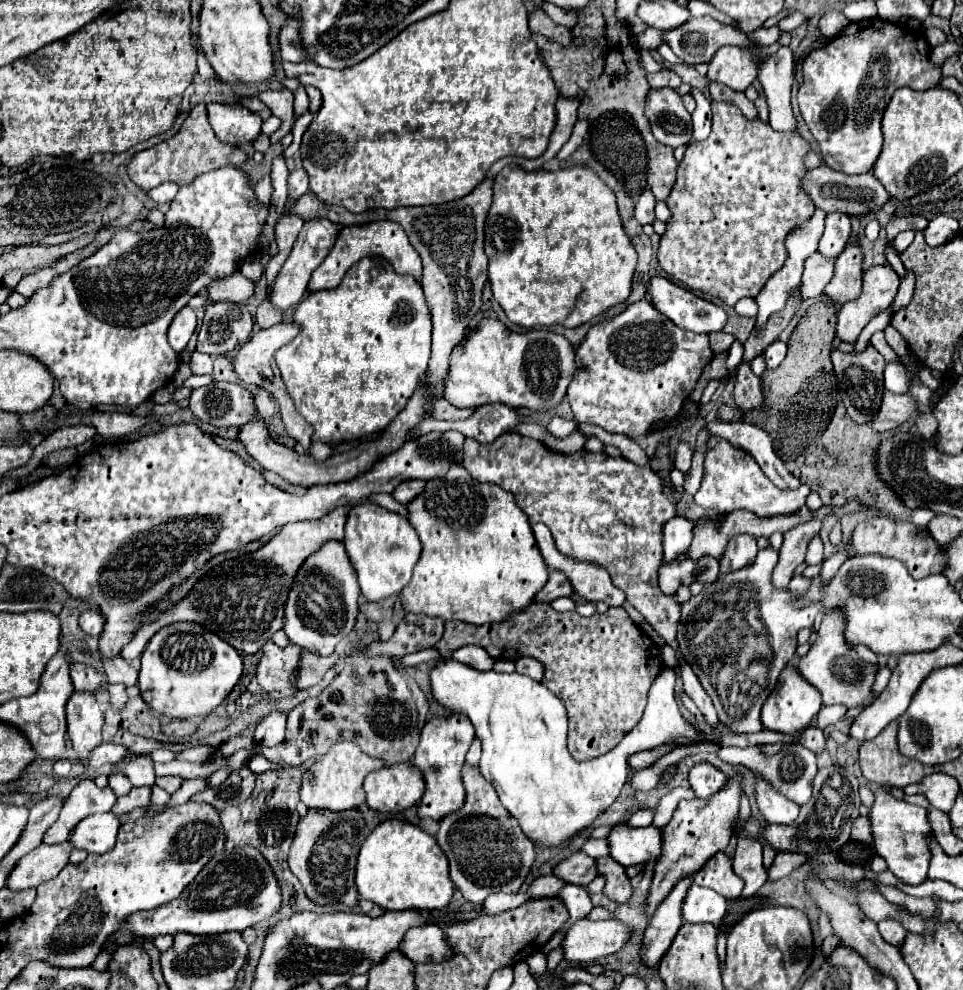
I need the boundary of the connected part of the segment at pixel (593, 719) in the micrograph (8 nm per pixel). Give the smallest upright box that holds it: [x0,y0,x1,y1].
[436,604,664,761]

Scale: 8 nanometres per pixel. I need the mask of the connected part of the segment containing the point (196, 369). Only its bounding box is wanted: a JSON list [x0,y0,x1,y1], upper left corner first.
[190,352,212,374]

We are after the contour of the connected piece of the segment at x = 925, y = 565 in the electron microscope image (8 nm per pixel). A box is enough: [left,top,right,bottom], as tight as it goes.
[852,518,946,578]

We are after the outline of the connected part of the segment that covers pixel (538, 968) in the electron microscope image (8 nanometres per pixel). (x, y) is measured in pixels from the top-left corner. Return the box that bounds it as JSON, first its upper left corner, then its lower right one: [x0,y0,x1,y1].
[526,952,546,974]

